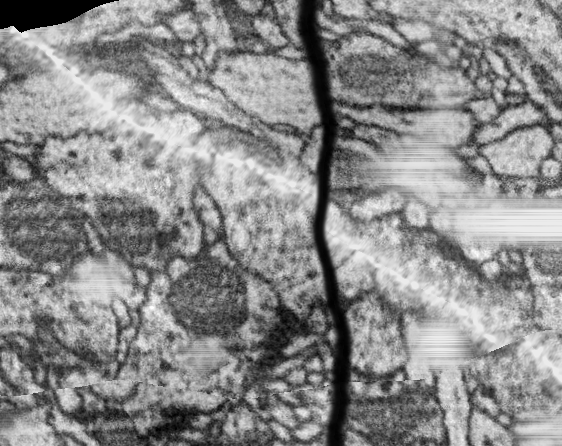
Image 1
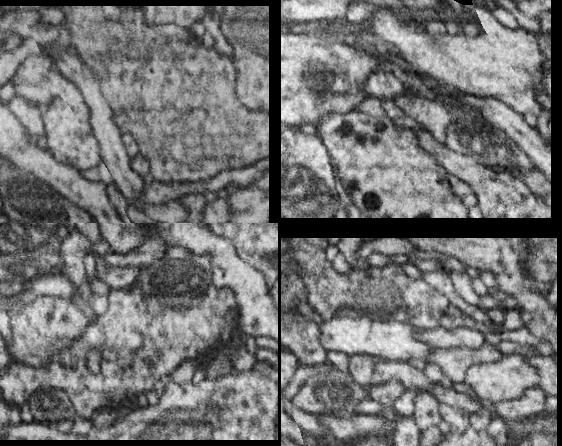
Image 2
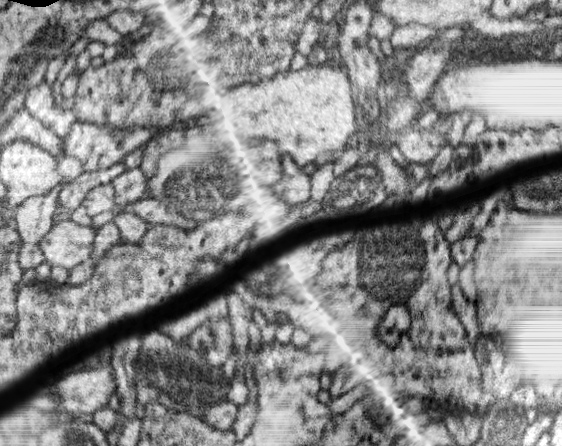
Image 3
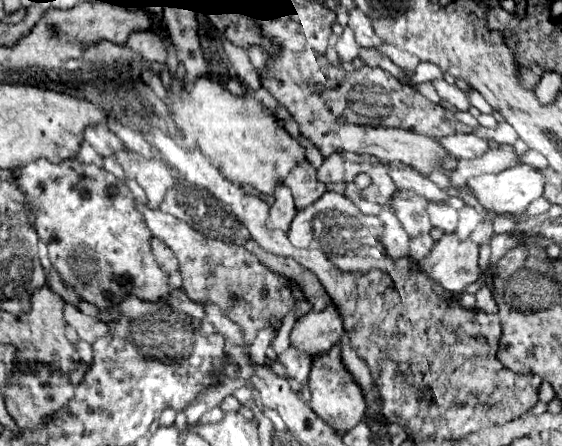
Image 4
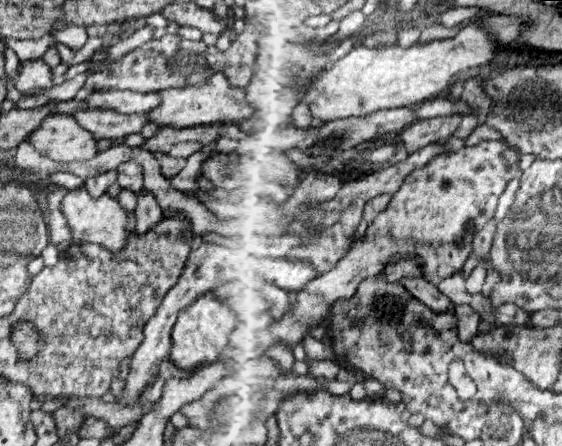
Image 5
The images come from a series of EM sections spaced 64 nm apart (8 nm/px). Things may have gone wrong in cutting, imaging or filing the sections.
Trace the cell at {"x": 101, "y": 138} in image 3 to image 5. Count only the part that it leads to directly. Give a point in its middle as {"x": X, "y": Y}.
{"x": 205, "y": 103}

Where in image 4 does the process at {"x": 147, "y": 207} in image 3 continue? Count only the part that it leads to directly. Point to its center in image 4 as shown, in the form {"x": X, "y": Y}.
{"x": 362, "y": 261}

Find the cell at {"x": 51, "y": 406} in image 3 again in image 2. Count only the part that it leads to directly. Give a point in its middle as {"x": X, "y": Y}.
{"x": 172, "y": 214}

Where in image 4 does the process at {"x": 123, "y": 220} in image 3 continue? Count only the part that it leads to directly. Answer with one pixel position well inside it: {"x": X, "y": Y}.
{"x": 397, "y": 242}

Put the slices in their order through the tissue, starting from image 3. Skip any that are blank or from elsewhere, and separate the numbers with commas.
3, 1, 4, 2, 5

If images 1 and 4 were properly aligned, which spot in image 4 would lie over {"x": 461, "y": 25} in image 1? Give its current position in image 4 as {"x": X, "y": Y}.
{"x": 442, "y": 59}

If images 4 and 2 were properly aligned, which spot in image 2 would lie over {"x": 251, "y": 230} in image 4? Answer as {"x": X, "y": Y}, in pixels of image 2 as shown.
{"x": 540, "y": 169}

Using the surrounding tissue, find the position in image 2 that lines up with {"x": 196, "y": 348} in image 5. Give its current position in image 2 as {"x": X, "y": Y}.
{"x": 75, "y": 149}

